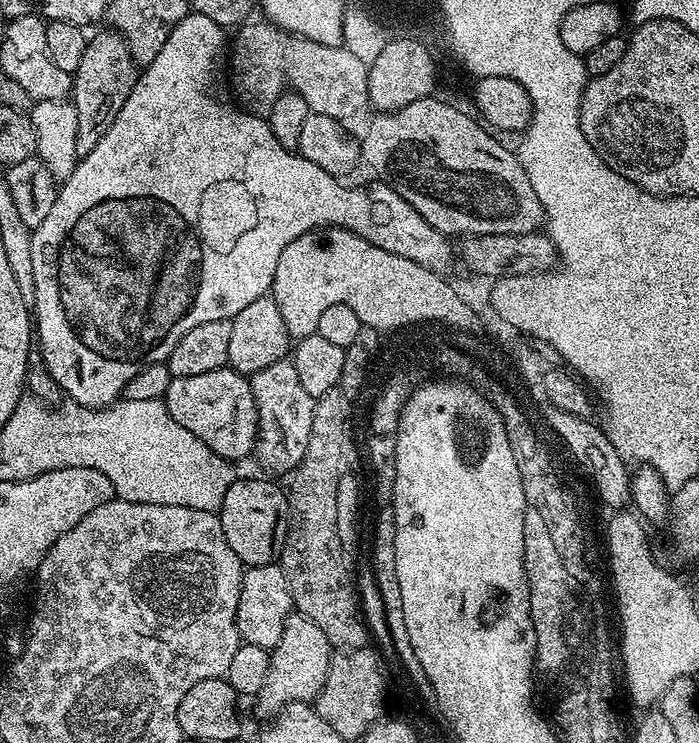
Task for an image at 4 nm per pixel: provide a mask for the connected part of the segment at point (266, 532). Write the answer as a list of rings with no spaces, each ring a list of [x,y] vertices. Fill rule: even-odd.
[[[237,478],[226,490],[218,513],[222,522],[222,534],[230,542],[230,550],[238,554],[245,566],[262,566],[279,561],[280,551],[284,549],[288,533],[288,497],[285,489],[275,484],[275,479],[244,480]]]

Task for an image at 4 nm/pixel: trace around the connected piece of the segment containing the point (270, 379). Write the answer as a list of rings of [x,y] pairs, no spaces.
[[[291,359],[274,362],[274,366],[258,370],[250,379],[256,402],[254,460],[268,471],[265,473],[291,473],[306,454],[306,442],[310,442],[310,422],[314,422],[316,401],[313,396],[306,394]]]

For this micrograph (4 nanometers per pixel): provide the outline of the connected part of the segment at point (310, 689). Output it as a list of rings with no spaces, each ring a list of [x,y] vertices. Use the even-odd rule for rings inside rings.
[[[293,610],[282,626],[282,642],[270,649],[270,674],[266,674],[266,686],[262,686],[259,699],[271,710],[279,710],[297,702],[315,701],[316,695],[328,677],[328,667],[334,655],[334,649],[326,634],[310,618]]]

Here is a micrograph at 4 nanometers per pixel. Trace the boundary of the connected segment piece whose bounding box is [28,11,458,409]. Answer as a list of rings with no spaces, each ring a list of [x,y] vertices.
[[[189,11],[188,15],[182,18],[182,22],[178,22],[178,26],[174,26],[174,30],[170,30],[170,38],[166,38],[166,46],[162,46],[162,50],[158,50],[158,58],[154,58],[154,62],[147,64],[143,71],[137,75],[134,90],[130,90],[130,98],[126,98],[126,106],[122,106],[122,110],[118,110],[118,118],[114,118],[114,126],[110,126],[110,130],[106,130],[106,135],[102,137],[102,142],[98,142],[98,146],[94,146],[94,150],[90,150],[90,154],[86,154],[76,161],[74,174],[70,174],[70,178],[59,185],[56,201],[54,202],[54,207],[50,209],[50,215],[42,221],[42,226],[31,229],[32,249],[28,252],[29,258],[32,259],[32,292],[30,288],[30,300],[34,305],[34,336],[38,341],[38,356],[40,352],[41,358],[44,359],[45,370],[52,375],[53,382],[68,395],[65,397],[71,403],[95,409],[107,408],[109,404],[115,404],[117,400],[121,399],[124,387],[131,382],[134,374],[138,374],[151,364],[163,364],[167,361],[170,350],[174,350],[174,346],[178,346],[182,334],[187,334],[190,330],[194,330],[194,326],[202,326],[202,322],[231,320],[233,316],[237,316],[239,312],[246,310],[246,306],[250,306],[250,302],[269,295],[272,291],[272,283],[274,282],[274,270],[278,270],[278,258],[282,258],[282,250],[286,250],[286,246],[290,246],[290,242],[294,242],[294,238],[302,238],[302,234],[307,232],[314,232],[322,228],[341,228],[366,238],[366,242],[374,242],[374,246],[378,246],[382,250],[390,250],[390,254],[398,254],[402,258],[410,258],[410,262],[418,262],[418,266],[426,266],[426,270],[430,270],[442,277],[447,277],[449,275],[448,271],[455,264],[458,264],[457,249],[456,252],[452,249],[453,241],[445,236],[444,233],[434,230],[434,226],[430,226],[430,222],[426,222],[426,218],[422,218],[422,214],[418,214],[418,210],[414,210],[414,206],[410,206],[410,202],[406,202],[406,198],[399,196],[390,185],[383,182],[375,182],[376,184],[368,184],[365,188],[347,188],[343,184],[345,181],[341,177],[332,176],[326,170],[314,166],[314,162],[310,162],[306,157],[301,156],[299,151],[282,146],[282,142],[278,142],[278,138],[274,138],[274,130],[270,130],[267,119],[262,116],[254,116],[247,110],[241,110],[231,99],[228,101],[224,97],[224,88],[226,92],[225,29],[221,28],[218,22],[206,18],[206,14]]]

